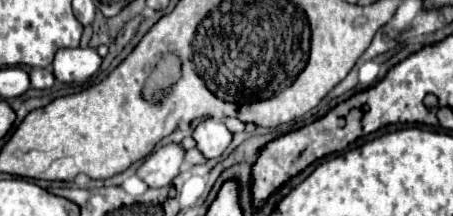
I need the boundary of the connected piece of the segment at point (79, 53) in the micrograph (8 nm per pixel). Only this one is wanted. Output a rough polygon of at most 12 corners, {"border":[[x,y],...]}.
{"border":[[91,47],[59,49],[53,75],[83,83],[101,65]]}

